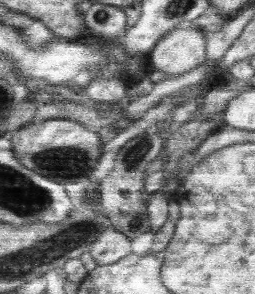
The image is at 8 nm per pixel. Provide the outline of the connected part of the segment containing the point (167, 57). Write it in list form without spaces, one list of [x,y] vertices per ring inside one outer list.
[[[173,29],[155,44],[149,61],[155,70],[181,75],[206,59],[205,37],[198,29]]]

